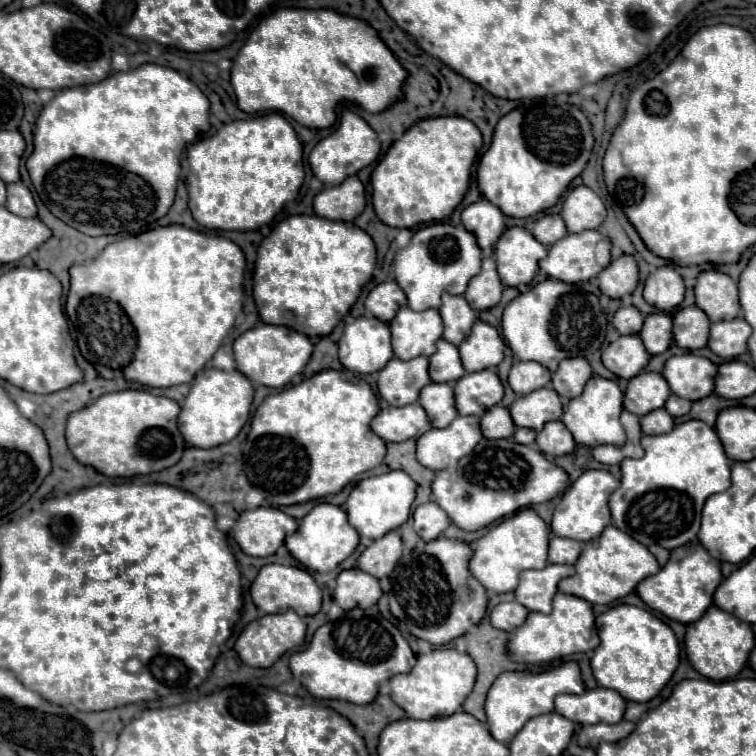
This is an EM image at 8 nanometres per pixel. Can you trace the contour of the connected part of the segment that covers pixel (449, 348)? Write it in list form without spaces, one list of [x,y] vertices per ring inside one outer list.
[[[446,339],[436,341],[436,353],[428,357],[430,361],[430,379],[436,383],[454,383],[466,371],[460,363],[458,347],[448,343]]]

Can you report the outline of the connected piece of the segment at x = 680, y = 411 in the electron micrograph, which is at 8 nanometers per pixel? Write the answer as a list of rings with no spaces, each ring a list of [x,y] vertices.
[[[670,395],[670,397],[668,397],[668,403],[664,405],[664,409],[666,409],[672,417],[682,417],[682,415],[686,415],[686,413],[690,411],[690,405],[692,405],[692,401],[680,399],[678,395]]]

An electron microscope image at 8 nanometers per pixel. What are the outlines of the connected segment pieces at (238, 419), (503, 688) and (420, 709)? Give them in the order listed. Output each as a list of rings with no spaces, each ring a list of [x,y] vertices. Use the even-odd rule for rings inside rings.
[[[206,367],[196,373],[190,385],[190,393],[186,395],[186,401],[178,415],[180,433],[184,435],[188,445],[200,449],[210,449],[228,443],[240,433],[244,423],[248,421],[252,397],[254,387],[240,371],[220,371],[214,367]]]
[[[574,661],[544,669],[538,673],[528,673],[528,671],[502,673],[494,681],[494,685],[490,687],[488,697],[486,697],[486,717],[488,717],[490,733],[494,739],[498,739],[502,743],[510,743],[528,719],[554,711],[554,697],[556,695],[560,695],[560,693],[580,695],[582,691],[584,691],[584,683],[580,677],[580,669]]]
[[[434,649],[430,653],[418,655],[416,665],[406,675],[394,675],[390,679],[392,701],[406,711],[410,719],[434,719],[446,717],[462,709],[464,699],[472,691],[476,679],[476,665],[468,653],[456,649]]]

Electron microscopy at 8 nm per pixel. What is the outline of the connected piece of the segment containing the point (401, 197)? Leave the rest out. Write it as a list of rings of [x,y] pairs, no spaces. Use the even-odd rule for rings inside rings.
[[[432,117],[422,119],[412,125],[392,147],[388,153],[378,161],[376,169],[372,171],[370,185],[372,185],[372,205],[378,219],[388,227],[406,227],[412,229],[420,223],[442,221],[452,215],[458,203],[464,199],[470,181],[470,167],[482,147],[482,135],[478,127],[464,117]]]

